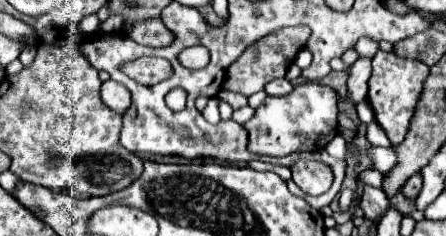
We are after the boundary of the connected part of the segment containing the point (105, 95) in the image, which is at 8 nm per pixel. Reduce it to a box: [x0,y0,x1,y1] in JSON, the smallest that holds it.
[102,80,130,114]

